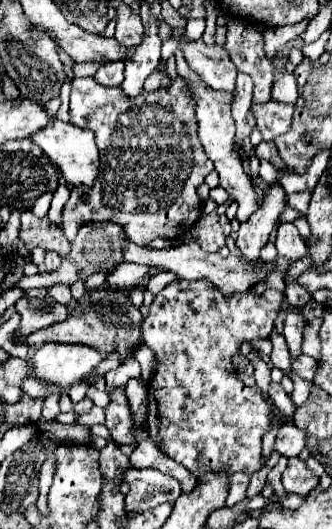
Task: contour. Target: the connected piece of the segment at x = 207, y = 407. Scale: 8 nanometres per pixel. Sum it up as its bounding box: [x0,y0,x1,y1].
[142,279,286,477]

